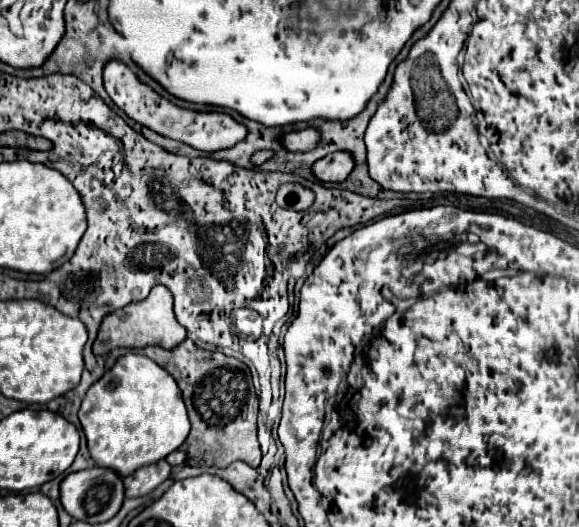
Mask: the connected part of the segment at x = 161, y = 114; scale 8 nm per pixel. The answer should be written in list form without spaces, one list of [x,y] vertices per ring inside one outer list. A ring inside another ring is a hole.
[[[111,61],[111,65],[107,65],[107,69],[103,71],[103,79],[105,79],[105,91],[109,93],[113,103],[125,111],[127,117],[131,117],[133,121],[141,123],[143,127],[149,127],[151,131],[163,137],[181,141],[193,149],[215,153],[215,151],[227,149],[227,143],[237,143],[239,139],[247,135],[247,129],[225,113],[195,113],[195,111],[187,111],[173,105],[171,101],[157,95],[151,87],[143,85],[137,79],[137,75],[119,61]]]

